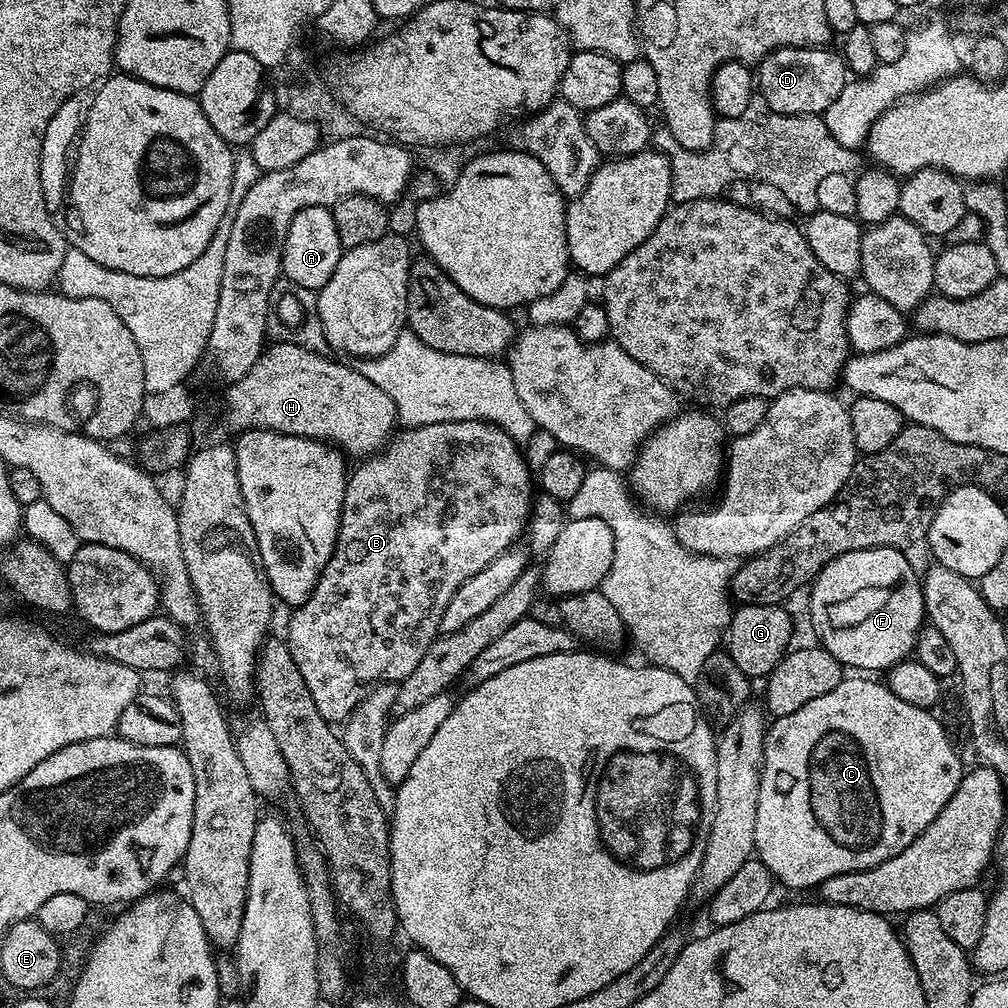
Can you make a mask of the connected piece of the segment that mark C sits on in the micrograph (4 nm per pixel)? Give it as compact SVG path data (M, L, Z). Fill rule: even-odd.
M860 674L849 675L838 682L830 694L822 694L822 698L814 698L814 702L806 702L806 706L802 706L802 710L794 710L794 714L777 716L767 725L764 734L764 765L760 771L758 790L758 818L754 818L755 855L772 871L773 877L779 883L781 880L788 888L812 890L817 884L826 882L826 878L834 878L834 874L861 872L894 858L906 850L906 846L910 846L910 842L914 842L914 838L918 838L918 834L922 834L922 830L926 830L926 826L930 826L938 814L942 814L942 808L950 802L950 798L954 798L954 792L962 782L966 765L960 761L947 730L932 717L933 713L927 708L902 702L902 698L891 692L887 683L880 681L879 684L876 680L879 679L865 678Z

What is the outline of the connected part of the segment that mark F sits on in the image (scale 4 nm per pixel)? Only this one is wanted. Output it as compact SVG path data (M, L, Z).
M899 548L854 550L824 565L812 581L808 612L812 615L812 628L820 639L817 640L819 647L834 654L834 658L845 669L859 670L864 674L884 674L915 653L916 640L926 624L924 596L921 577L918 574L916 577L911 562L904 556L907 555Z

